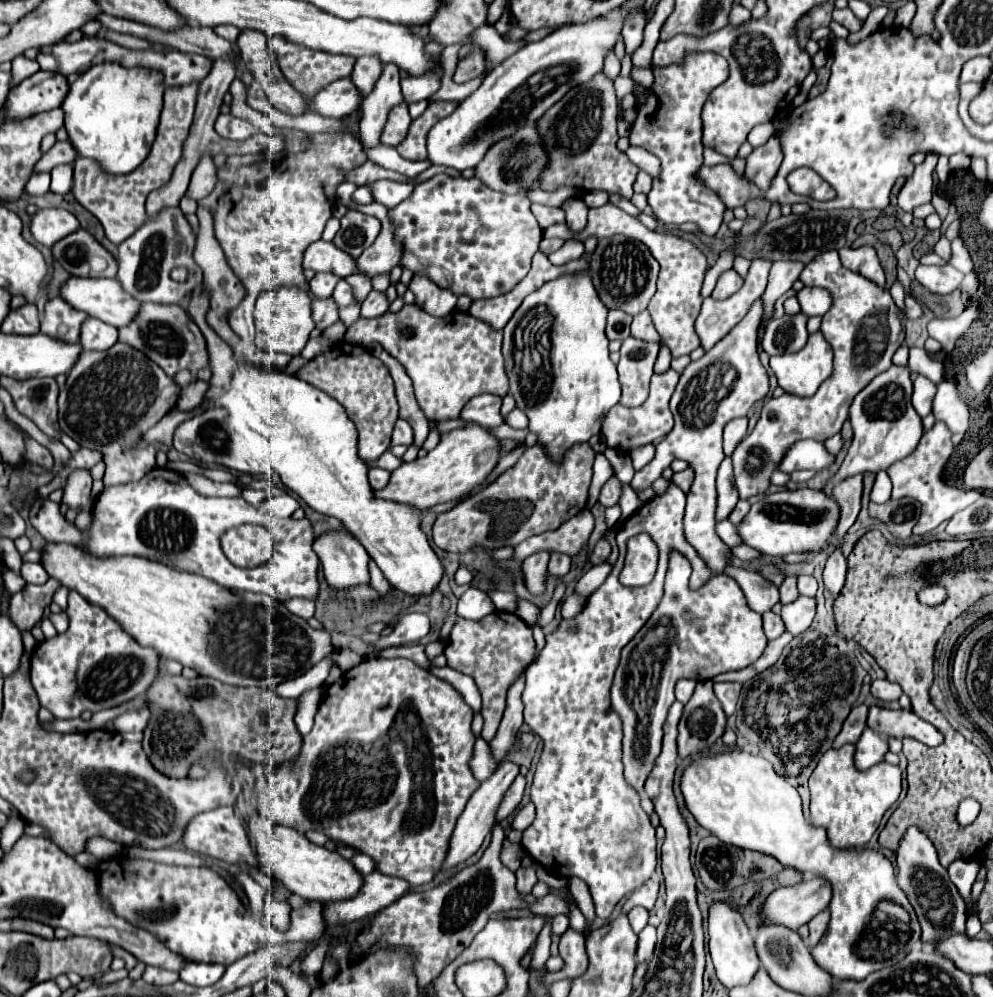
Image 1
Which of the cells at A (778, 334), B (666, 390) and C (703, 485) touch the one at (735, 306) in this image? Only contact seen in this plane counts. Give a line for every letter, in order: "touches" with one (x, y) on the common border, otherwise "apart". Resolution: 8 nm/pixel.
A: apart
B: apart
C: touches (734, 325)

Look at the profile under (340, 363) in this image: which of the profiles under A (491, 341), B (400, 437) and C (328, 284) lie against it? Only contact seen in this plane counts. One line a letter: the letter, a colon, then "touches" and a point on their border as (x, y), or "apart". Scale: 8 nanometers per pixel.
A: touches (355, 343)
B: touches (392, 431)
C: apart

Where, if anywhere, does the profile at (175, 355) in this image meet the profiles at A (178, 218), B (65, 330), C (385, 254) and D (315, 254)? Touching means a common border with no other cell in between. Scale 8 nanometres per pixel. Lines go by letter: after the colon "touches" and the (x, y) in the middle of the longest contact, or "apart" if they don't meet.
A: touches (162, 303)
B: apart
C: apart
D: apart

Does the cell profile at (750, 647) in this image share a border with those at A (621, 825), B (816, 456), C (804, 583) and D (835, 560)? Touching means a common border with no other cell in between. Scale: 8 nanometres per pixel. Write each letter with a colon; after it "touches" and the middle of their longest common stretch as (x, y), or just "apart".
A: touches (616, 711)
B: apart
C: apart
D: apart

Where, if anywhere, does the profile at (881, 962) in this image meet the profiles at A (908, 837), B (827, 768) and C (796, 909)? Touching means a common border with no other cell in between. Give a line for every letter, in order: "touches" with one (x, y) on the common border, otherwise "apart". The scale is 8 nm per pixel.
A: touches (909, 903)
B: touches (829, 842)
C: touches (827, 881)

